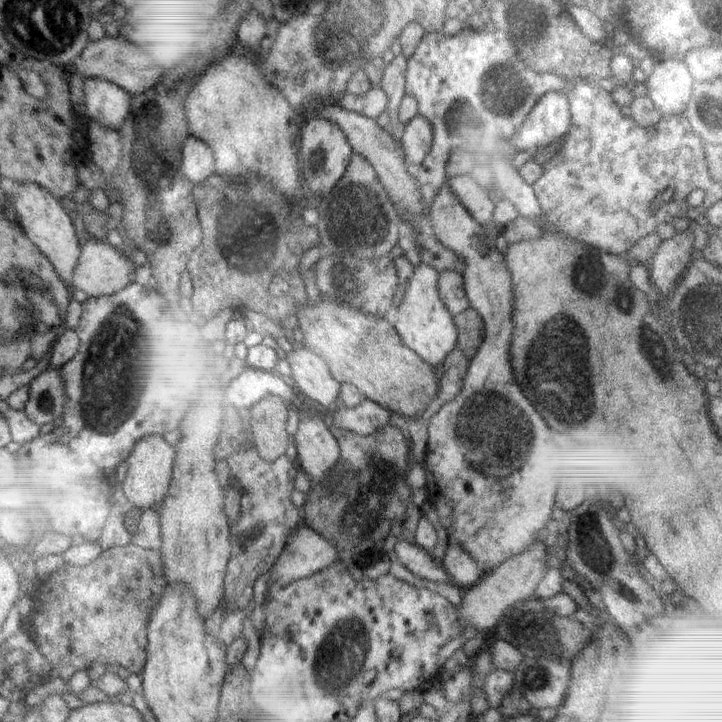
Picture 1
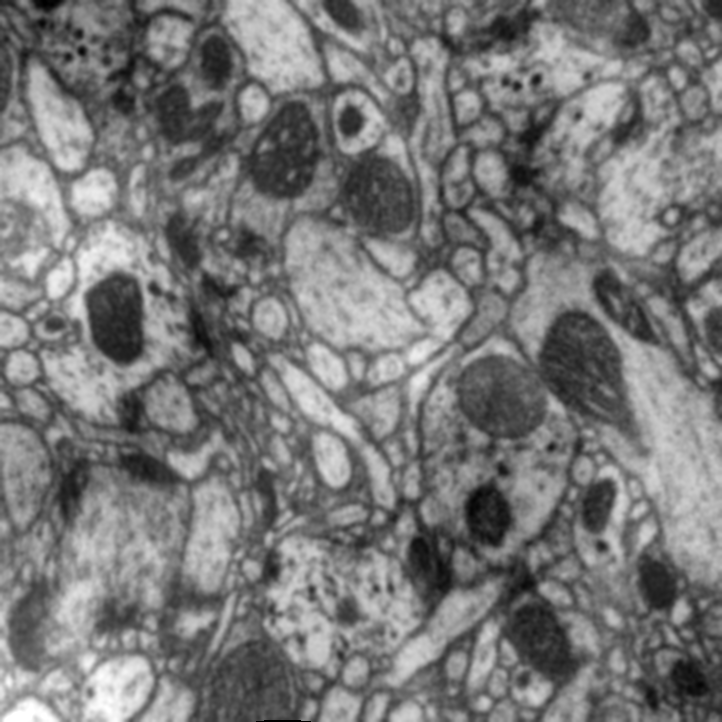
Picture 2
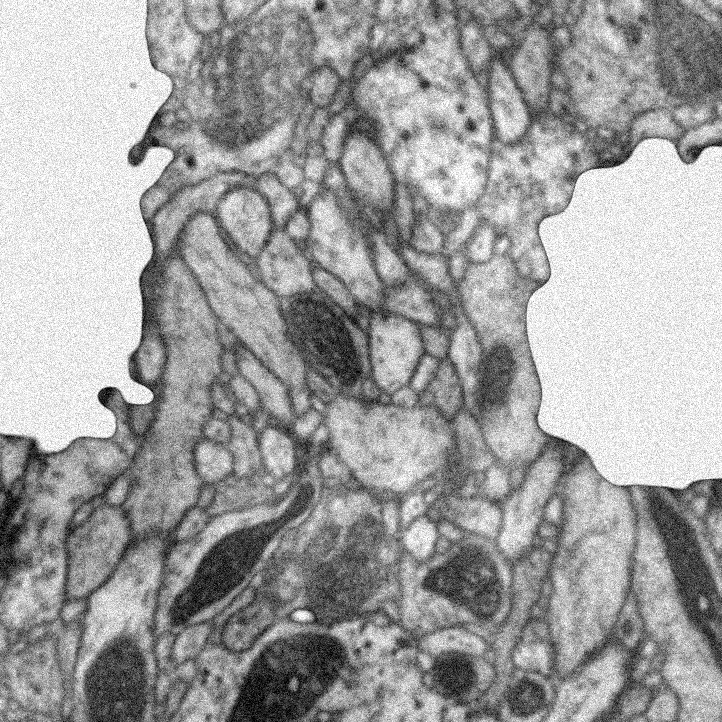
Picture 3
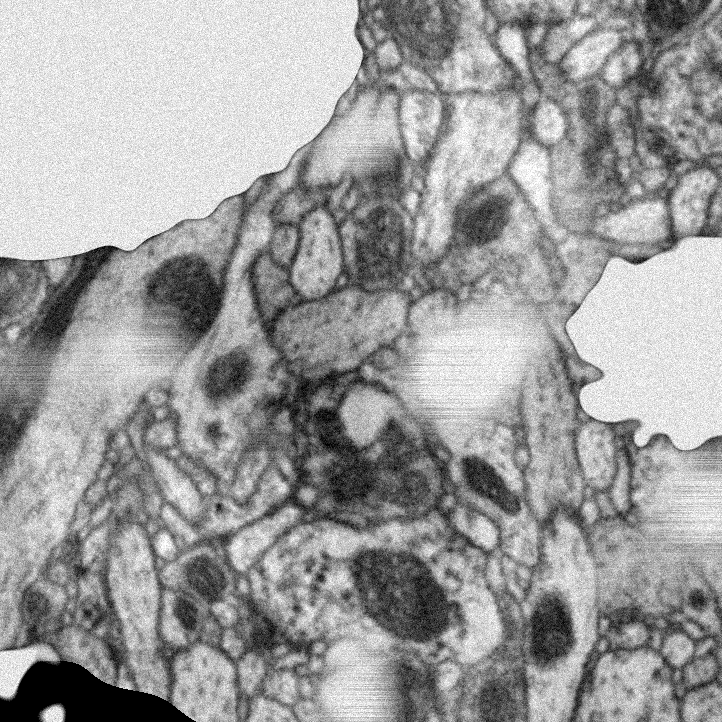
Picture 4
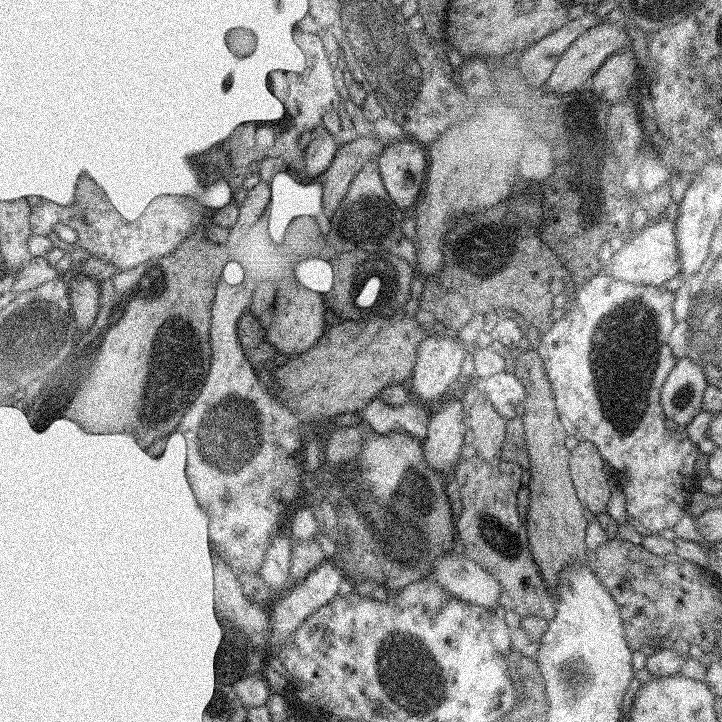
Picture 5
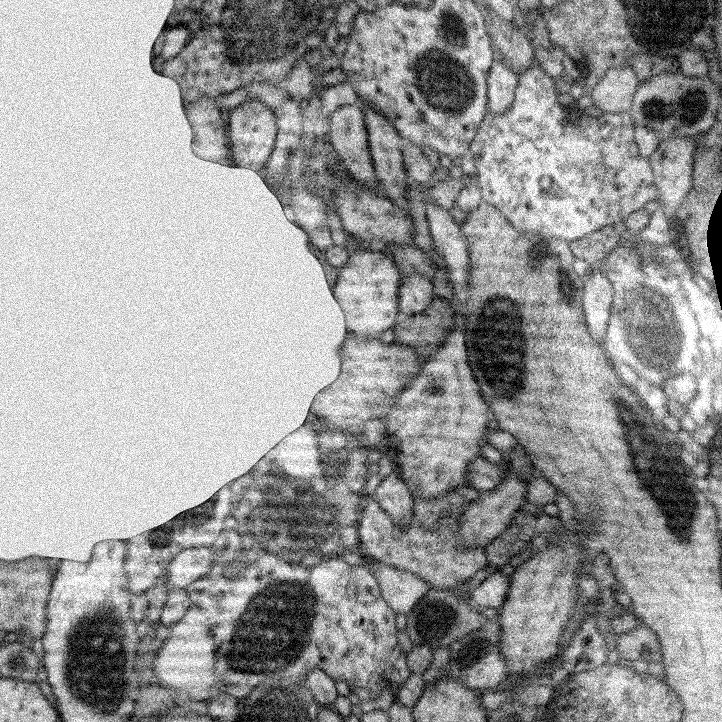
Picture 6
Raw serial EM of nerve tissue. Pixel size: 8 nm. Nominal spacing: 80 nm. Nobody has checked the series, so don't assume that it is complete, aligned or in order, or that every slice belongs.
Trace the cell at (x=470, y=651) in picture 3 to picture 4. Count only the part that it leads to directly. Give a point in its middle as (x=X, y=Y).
(x=240, y=551)

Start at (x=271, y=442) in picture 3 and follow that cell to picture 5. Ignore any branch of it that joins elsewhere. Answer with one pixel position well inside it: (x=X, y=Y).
(x=443, y=446)

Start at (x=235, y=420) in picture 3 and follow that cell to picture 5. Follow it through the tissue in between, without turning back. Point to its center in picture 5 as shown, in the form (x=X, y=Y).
(x=489, y=430)

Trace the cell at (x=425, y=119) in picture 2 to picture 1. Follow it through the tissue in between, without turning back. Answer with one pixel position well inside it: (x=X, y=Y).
(x=394, y=83)

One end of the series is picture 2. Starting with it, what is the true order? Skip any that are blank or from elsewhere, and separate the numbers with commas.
2, 1, 5, 4, 6, 3

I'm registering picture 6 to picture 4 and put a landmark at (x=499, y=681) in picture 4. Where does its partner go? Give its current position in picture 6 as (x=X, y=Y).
(x=163, y=715)

